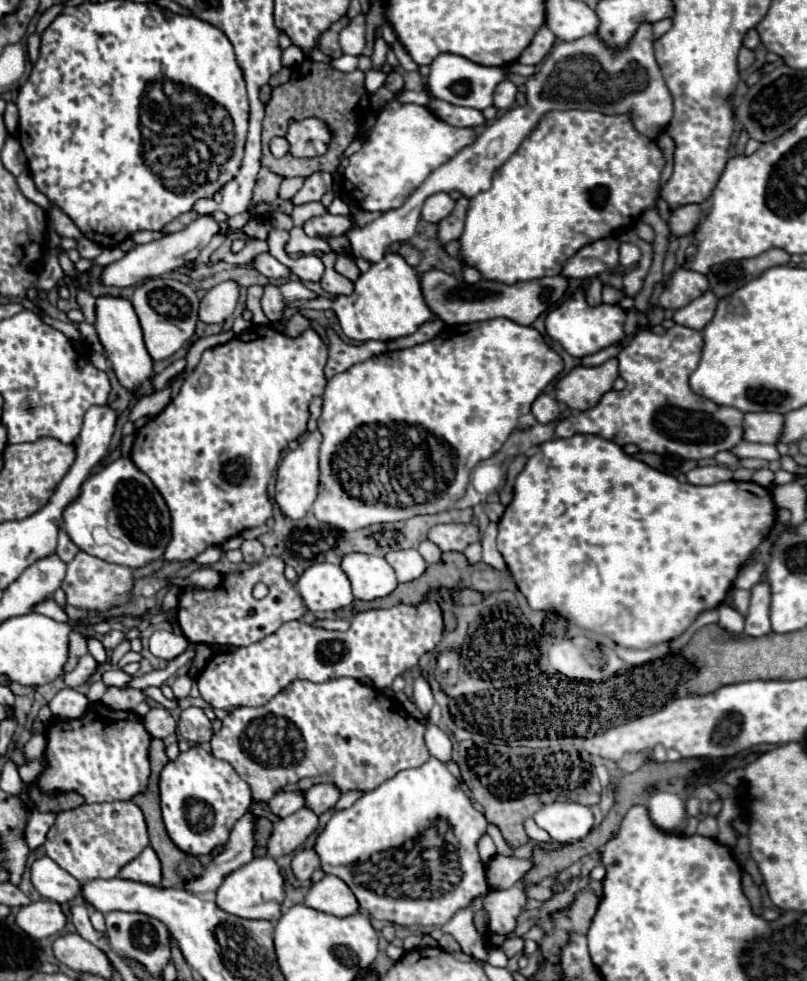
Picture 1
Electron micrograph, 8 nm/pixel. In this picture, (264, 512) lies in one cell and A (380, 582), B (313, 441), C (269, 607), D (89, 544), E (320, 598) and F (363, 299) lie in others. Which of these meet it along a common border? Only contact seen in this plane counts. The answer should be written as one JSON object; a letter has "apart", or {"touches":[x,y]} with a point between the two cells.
{"A":"apart","B":{"touches":[280,459]},"C":"apart","D":{"touches":[161,496]},"E":"apart","F":{"touches":[279,331]}}

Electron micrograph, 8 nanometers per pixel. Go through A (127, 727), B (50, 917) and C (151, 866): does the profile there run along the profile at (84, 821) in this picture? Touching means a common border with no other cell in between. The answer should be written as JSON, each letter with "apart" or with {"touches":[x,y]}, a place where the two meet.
{"A":{"touches":[107,801]},"B":"apart","C":{"touches":[131,860]}}

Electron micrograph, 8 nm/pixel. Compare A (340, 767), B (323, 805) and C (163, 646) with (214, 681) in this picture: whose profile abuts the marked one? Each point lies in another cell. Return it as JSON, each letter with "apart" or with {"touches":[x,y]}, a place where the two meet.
{"A":{"touches":[289,684]},"B":"apart","C":"apart"}

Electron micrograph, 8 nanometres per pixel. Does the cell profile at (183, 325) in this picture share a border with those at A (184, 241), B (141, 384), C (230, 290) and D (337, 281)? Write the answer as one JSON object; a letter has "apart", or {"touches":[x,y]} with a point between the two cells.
{"A":{"touches":[153,276]},"B":{"touches":[140,329]},"C":{"touches":[198,307]},"D":"apart"}

